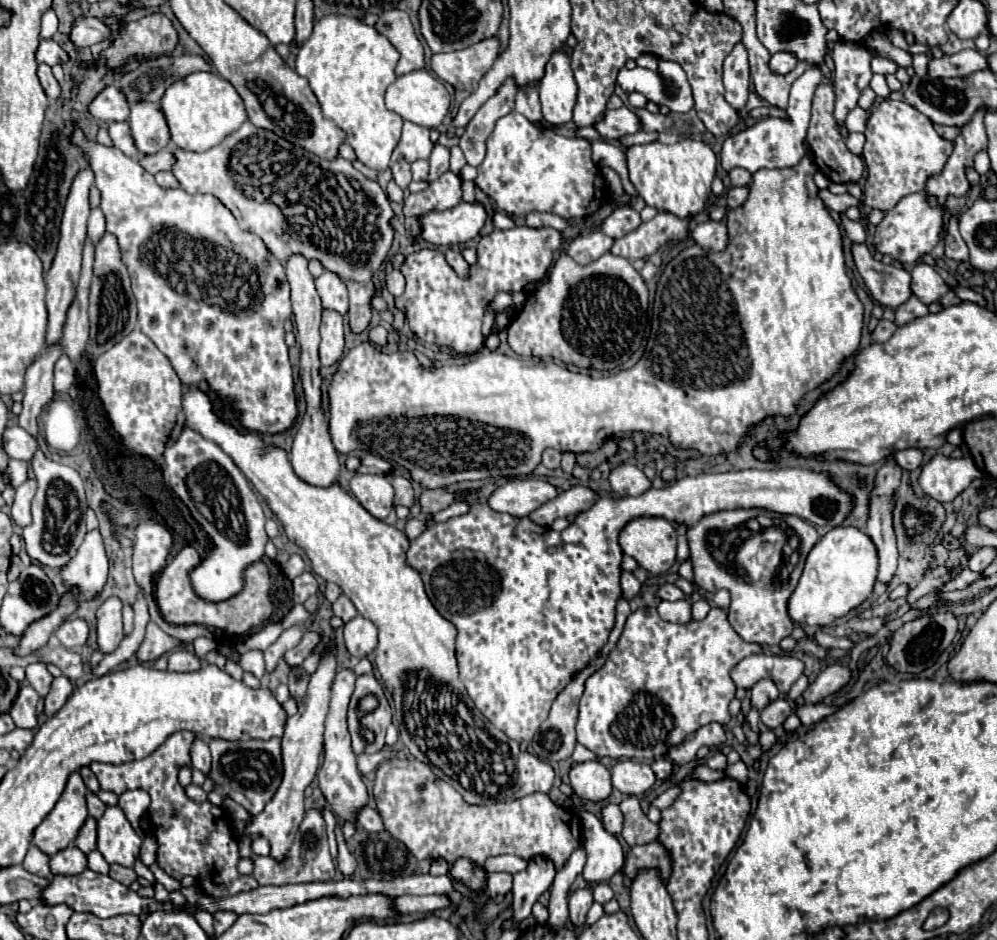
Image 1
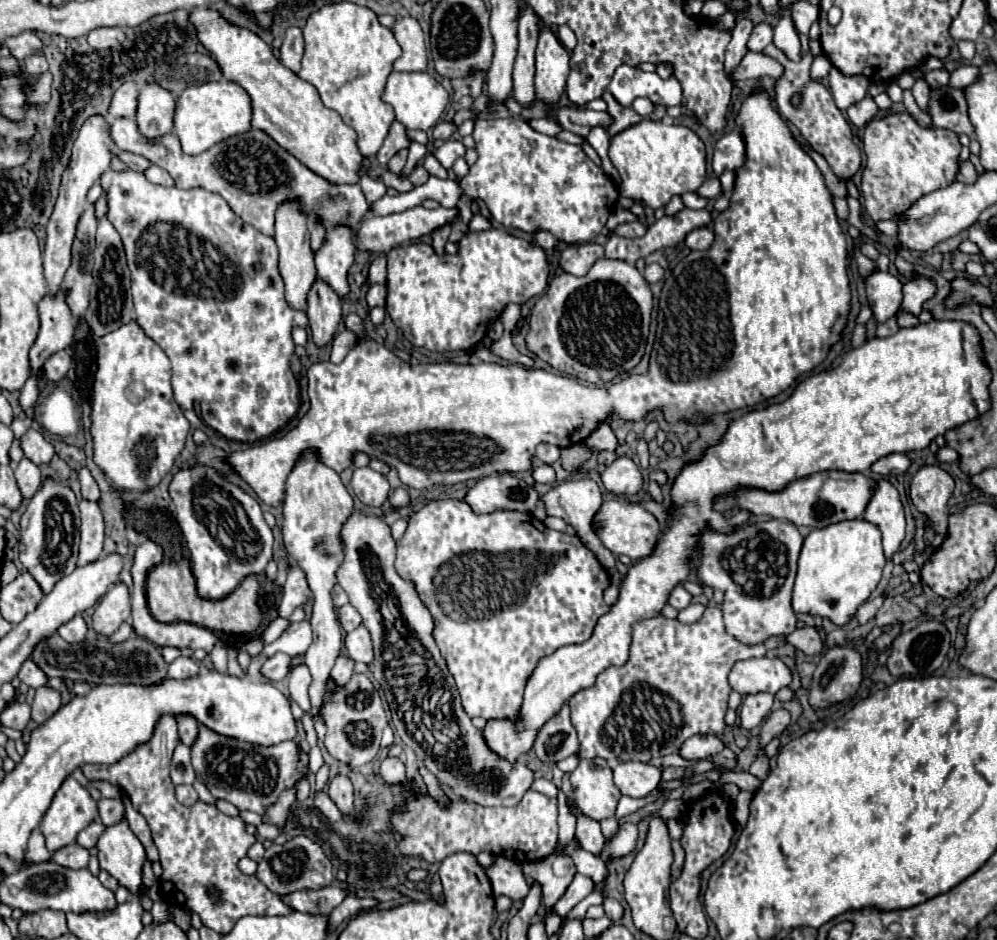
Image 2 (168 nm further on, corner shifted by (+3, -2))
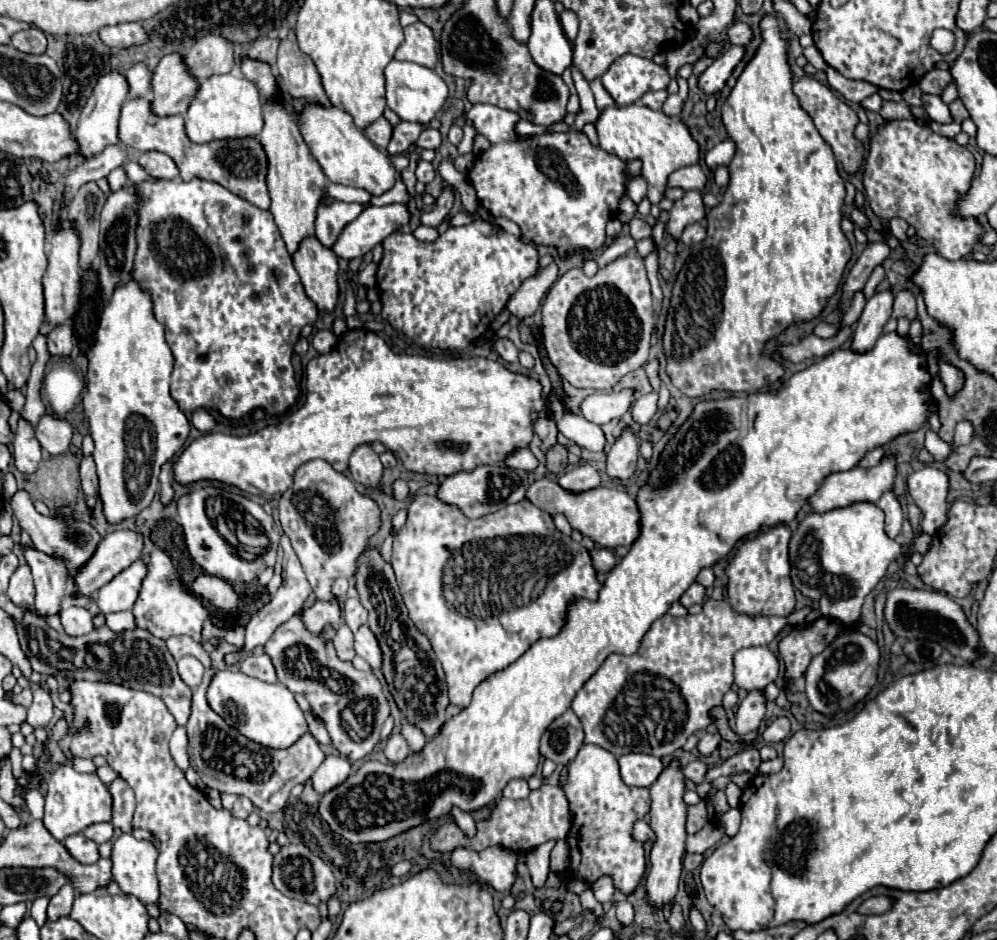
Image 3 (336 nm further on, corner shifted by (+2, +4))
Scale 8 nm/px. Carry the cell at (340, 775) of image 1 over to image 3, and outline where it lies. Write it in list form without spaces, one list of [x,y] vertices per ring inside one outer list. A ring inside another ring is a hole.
[[[346,624],[338,626],[338,632],[336,632],[332,644],[334,644],[336,654],[340,656],[340,660],[352,660],[356,656],[354,646],[352,646],[352,630]]]

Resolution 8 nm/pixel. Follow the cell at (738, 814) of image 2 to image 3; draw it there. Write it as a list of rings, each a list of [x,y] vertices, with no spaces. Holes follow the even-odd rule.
[[[730,808],[726,814],[722,814],[722,824],[728,836],[734,836],[740,828],[740,808]]]

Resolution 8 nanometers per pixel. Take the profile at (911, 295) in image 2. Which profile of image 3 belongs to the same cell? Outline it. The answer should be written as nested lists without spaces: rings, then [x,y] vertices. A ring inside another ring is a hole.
[[[902,290],[896,294],[896,300],[894,300],[894,312],[892,312],[894,318],[908,318],[908,320],[914,320],[916,318],[916,300],[912,296],[910,290]]]

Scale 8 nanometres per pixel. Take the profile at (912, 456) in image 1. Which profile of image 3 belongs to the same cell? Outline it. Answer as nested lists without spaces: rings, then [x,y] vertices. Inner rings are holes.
[[[874,448],[872,452],[868,452],[868,454],[860,460],[860,466],[862,466],[862,468],[872,468],[872,466],[876,466],[882,458],[884,458],[884,450],[882,450],[882,448]]]

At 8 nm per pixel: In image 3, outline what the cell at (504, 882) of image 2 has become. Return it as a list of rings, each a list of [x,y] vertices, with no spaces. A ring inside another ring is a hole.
[[[492,846],[482,852],[470,852],[466,848],[456,848],[450,860],[458,870],[474,872],[478,878],[488,882],[498,892],[510,892],[512,884],[518,878],[516,852],[500,848],[500,846]]]

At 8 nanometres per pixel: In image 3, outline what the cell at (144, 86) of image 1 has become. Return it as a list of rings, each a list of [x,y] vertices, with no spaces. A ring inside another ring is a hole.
[[[204,36],[200,38],[186,54],[184,64],[188,66],[188,72],[196,76],[196,80],[206,80],[214,74],[228,74],[232,66],[236,64],[234,46],[224,40],[222,36]]]

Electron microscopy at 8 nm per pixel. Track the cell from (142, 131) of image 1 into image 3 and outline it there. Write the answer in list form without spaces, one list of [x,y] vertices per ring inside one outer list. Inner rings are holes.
[[[168,54],[152,74],[152,112],[156,116],[186,114],[196,94],[196,80],[188,74],[180,54]]]

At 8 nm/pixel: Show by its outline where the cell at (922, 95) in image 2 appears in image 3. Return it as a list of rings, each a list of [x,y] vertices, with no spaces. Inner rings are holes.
[[[922,94],[922,108],[924,112],[930,116],[930,120],[936,120],[936,122],[950,122],[952,116],[950,116],[950,110],[948,106],[942,102],[940,96],[932,96],[932,94]]]

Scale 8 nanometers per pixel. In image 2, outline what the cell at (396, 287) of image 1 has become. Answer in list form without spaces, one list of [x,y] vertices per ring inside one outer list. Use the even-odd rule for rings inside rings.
[[[377,256],[371,264],[369,264],[369,276],[367,282],[369,284],[385,284],[385,256]]]

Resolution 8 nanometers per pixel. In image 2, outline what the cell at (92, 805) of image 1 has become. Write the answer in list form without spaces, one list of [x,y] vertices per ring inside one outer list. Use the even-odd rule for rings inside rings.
[[[101,798],[99,802],[99,818],[105,826],[115,826],[125,818],[125,806],[115,798]]]

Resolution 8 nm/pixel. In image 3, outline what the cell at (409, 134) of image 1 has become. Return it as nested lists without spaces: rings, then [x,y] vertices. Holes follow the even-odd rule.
[[[382,116],[382,118],[378,118],[374,124],[370,124],[370,126],[364,130],[364,134],[368,136],[368,140],[370,140],[374,146],[378,146],[378,148],[384,152],[386,146],[388,146],[388,140],[392,138],[392,124]]]

